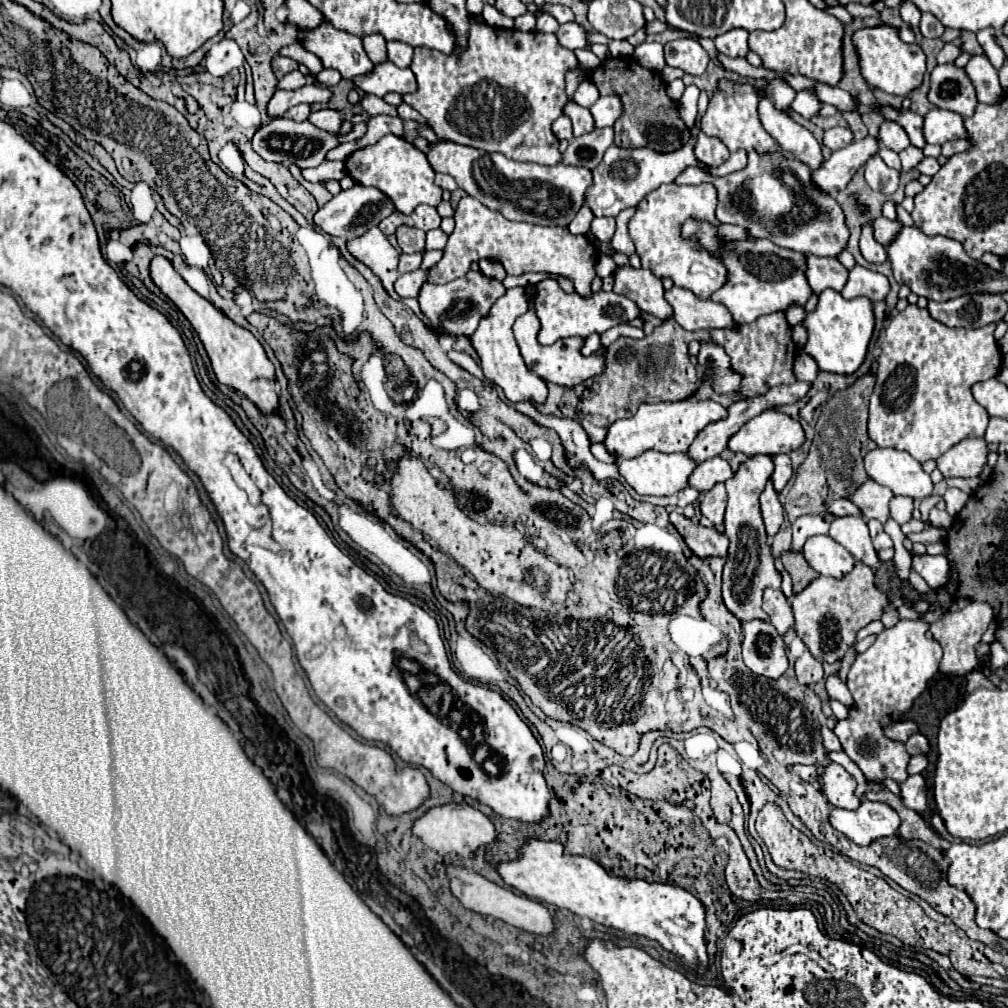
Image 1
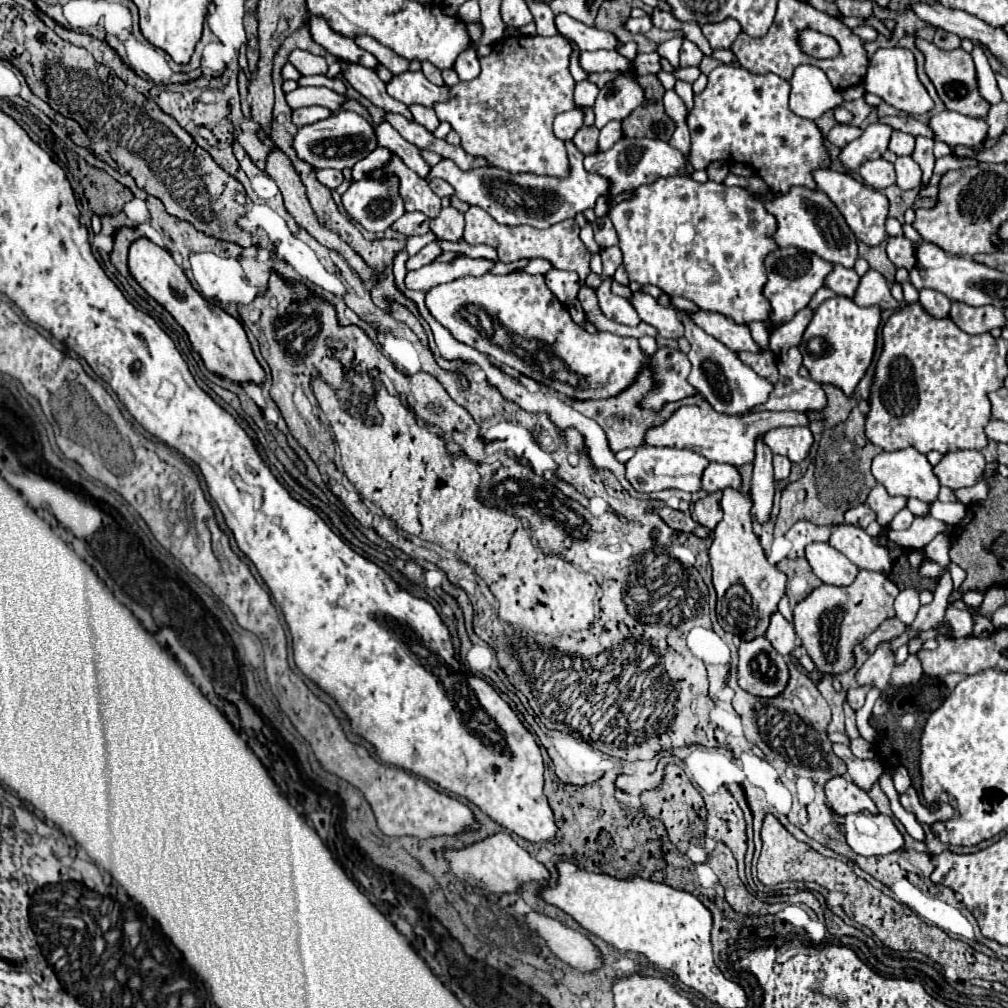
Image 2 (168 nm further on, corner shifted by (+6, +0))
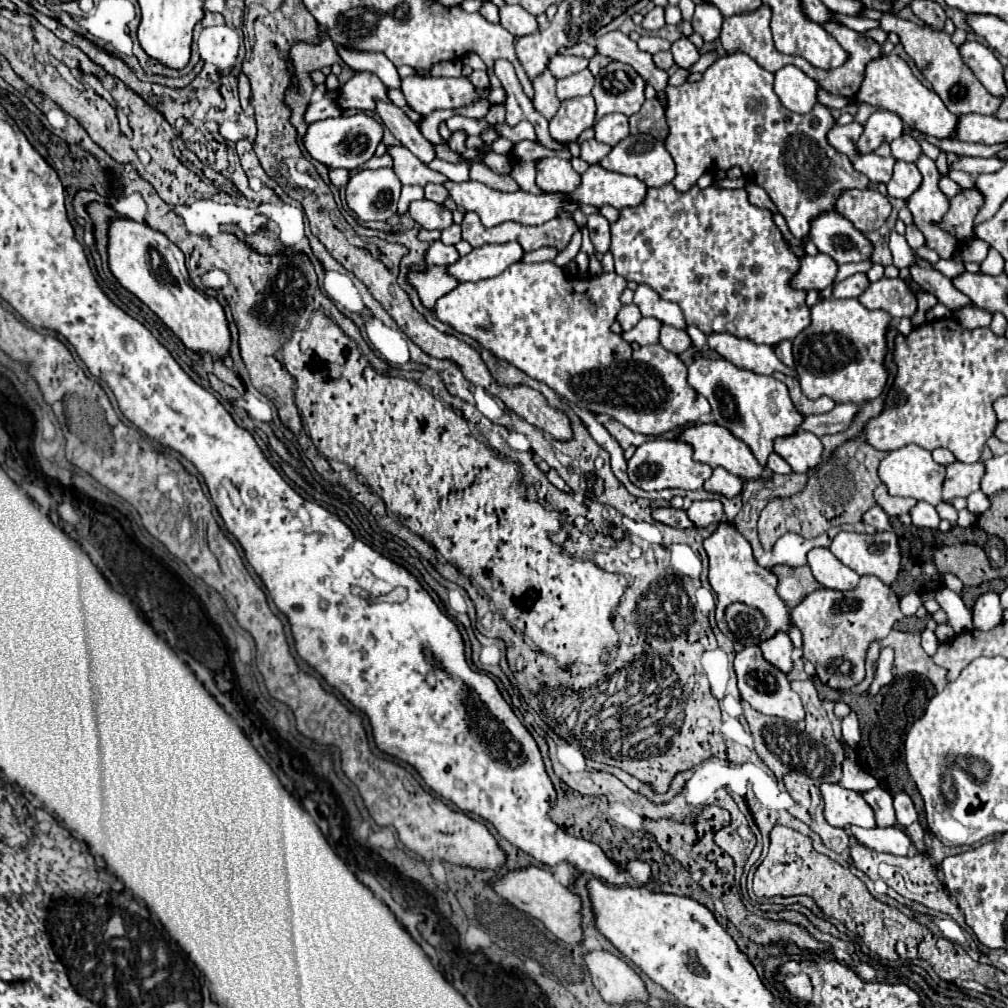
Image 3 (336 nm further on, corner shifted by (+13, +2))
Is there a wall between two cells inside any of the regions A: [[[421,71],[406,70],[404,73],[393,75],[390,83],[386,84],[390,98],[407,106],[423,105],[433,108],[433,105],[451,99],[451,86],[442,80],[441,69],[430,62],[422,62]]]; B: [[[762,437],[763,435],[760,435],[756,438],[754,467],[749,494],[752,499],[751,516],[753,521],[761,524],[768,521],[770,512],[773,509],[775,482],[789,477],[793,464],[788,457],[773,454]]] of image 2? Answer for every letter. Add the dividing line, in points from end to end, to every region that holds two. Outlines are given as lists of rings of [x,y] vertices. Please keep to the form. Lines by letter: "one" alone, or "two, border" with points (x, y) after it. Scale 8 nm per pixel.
A: two, border (421, 69), (421, 72), (432, 82), (444, 84)
B: two, border (773, 454), (772, 469), (775, 481)

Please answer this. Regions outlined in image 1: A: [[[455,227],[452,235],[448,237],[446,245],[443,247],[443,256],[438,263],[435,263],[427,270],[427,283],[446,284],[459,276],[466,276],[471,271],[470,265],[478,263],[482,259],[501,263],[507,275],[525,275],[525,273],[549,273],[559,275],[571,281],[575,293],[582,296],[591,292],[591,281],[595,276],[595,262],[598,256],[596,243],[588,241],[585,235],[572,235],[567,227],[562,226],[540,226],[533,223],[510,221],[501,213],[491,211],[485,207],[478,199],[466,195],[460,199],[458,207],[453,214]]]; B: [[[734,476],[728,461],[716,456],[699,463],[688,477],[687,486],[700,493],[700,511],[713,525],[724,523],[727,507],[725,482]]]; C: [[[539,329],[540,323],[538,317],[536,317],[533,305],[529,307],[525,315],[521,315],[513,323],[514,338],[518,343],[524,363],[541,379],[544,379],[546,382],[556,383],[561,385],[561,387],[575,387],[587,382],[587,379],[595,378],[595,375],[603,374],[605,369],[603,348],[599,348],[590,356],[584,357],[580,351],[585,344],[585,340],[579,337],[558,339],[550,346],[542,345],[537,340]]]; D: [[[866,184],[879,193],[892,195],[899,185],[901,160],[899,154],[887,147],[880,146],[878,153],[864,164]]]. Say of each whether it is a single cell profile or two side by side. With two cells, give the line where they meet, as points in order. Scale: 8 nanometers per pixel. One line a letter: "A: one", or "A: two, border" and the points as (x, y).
A: one
B: two, border (724, 483), (717, 482), (700, 494)
C: one
D: two, border (876, 155), (891, 168), (899, 172)

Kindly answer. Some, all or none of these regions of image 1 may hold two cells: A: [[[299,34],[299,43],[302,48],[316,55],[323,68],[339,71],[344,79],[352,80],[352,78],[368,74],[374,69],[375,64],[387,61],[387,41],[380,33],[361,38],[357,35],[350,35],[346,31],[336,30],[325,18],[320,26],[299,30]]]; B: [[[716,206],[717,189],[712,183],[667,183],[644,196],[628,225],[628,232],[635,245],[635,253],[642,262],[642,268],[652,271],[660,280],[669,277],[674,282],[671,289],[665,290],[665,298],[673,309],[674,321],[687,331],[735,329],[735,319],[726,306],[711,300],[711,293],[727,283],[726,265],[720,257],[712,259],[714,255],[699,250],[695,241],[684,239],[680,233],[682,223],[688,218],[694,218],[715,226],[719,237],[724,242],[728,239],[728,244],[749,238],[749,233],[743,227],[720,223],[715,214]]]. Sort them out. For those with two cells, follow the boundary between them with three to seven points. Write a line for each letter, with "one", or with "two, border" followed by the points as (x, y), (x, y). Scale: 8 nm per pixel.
A: two, border (362, 38), (363, 49), (374, 64)
B: two, border (674, 285), (683, 286), (701, 298), (710, 298)

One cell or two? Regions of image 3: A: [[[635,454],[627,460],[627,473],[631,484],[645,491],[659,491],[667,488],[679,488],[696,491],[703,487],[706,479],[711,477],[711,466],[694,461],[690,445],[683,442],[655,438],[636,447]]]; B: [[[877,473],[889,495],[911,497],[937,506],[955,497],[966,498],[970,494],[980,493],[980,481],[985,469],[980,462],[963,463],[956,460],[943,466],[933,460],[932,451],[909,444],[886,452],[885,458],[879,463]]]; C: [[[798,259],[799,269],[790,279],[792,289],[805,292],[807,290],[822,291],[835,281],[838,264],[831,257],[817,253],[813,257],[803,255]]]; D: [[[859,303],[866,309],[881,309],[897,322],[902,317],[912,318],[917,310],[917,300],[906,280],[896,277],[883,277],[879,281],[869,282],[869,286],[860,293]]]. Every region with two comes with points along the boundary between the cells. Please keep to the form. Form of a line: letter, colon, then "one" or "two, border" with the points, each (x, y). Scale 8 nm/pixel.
A: one
B: two, border (944, 466), (941, 484), (941, 497), (943, 501)
C: one
D: one

